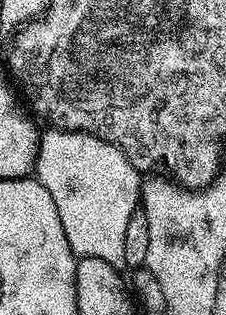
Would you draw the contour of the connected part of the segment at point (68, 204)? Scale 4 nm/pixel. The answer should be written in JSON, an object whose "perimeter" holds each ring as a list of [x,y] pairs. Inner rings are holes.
{"perimeter":[[[54,127],[48,131],[42,131],[39,136],[35,178],[47,186],[47,194],[55,201],[73,255],[99,258],[118,270],[124,269],[123,237],[127,222],[139,210],[133,203],[141,196],[142,173],[129,164],[120,148],[98,136]]]}

